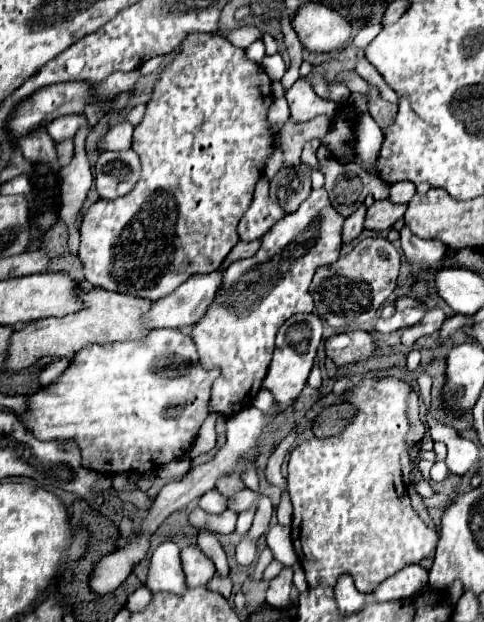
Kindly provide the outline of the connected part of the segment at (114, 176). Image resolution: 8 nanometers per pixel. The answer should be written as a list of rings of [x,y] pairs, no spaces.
[[[133,149],[127,151],[107,151],[101,153],[101,157],[95,163],[95,187],[99,191],[101,199],[117,199],[123,197],[133,189],[133,185],[141,179],[141,161]]]

